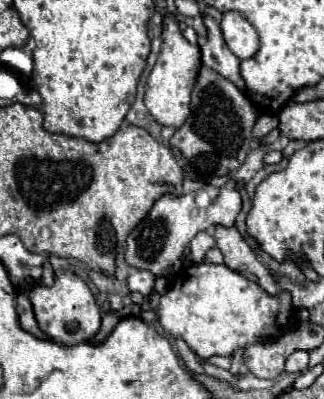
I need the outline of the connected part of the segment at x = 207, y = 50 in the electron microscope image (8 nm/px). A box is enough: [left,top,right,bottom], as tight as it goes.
[201,17,245,91]

